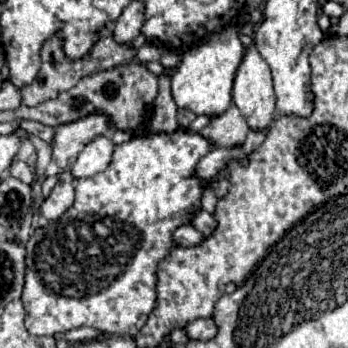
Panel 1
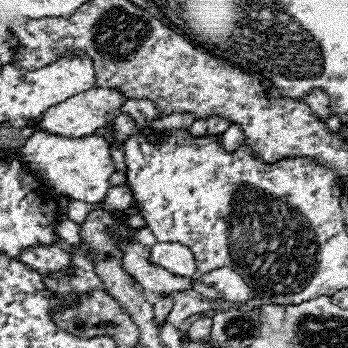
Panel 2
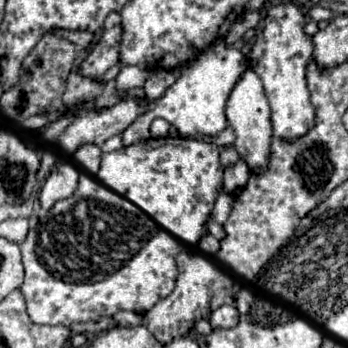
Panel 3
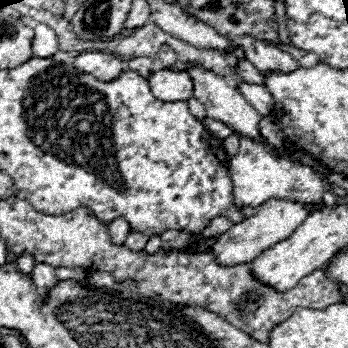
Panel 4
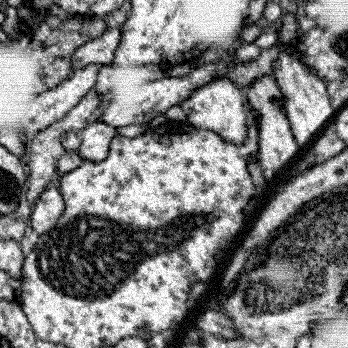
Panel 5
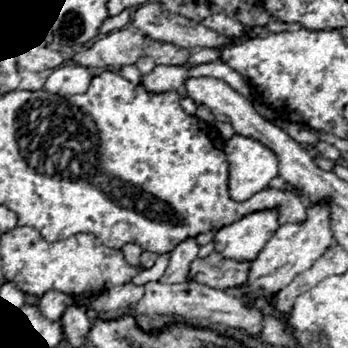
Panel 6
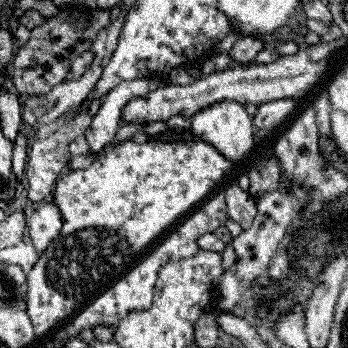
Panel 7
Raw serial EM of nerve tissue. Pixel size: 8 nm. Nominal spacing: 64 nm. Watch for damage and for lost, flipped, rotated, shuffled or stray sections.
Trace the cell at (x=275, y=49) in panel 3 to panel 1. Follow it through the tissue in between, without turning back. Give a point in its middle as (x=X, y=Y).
(x=290, y=30)

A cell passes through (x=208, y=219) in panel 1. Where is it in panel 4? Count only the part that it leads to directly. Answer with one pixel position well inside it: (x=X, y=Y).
(x=136, y=242)

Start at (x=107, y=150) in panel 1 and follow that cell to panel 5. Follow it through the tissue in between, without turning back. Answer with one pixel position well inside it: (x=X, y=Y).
(x=97, y=136)

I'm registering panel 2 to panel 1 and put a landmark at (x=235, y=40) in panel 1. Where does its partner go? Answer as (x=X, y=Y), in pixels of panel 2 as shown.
(x=29, y=147)

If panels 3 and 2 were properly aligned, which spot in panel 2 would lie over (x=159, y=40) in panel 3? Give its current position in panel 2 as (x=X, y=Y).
(x=34, y=217)

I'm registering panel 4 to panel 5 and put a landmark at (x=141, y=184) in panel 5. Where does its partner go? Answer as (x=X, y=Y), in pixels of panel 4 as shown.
(x=154, y=139)

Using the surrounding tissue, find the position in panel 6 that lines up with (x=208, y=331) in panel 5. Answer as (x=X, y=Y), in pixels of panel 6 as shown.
(x=63, y=315)

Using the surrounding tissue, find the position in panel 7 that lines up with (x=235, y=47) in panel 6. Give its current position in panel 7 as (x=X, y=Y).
(x=113, y=64)

